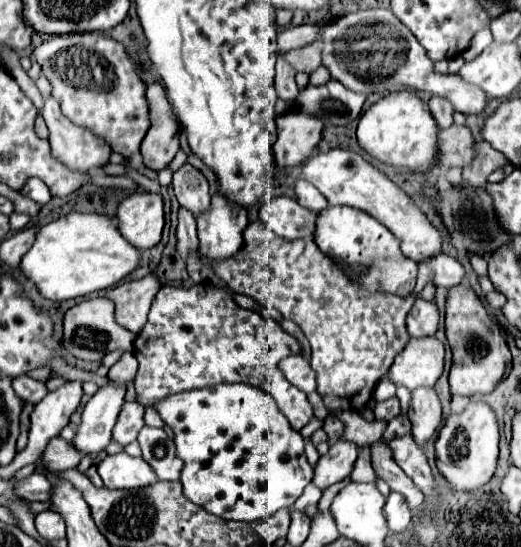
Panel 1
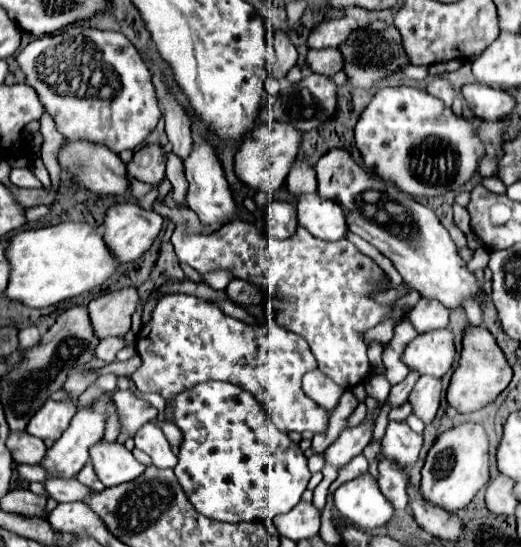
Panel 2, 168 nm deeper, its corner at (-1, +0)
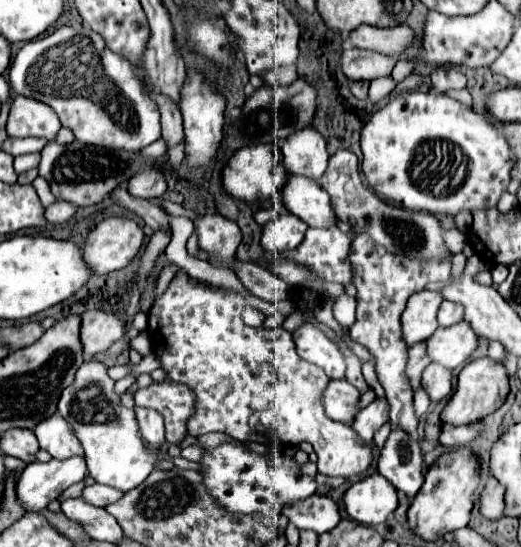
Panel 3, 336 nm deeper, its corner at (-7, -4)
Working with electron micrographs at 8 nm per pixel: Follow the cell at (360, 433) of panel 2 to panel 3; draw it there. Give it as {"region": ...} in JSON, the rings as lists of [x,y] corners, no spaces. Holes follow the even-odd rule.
{"region":[[[374,399],[366,409],[362,409],[352,423],[352,429],[364,443],[372,443],[372,435],[388,421],[390,407],[386,405],[386,399]]]}

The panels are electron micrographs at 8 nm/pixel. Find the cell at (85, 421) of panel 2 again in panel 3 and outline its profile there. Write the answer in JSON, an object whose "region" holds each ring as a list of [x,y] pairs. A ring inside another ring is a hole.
{"region":[[[74,455],[66,461],[34,461],[22,471],[16,485],[16,493],[28,511],[40,511],[52,499],[58,499],[64,489],[74,483],[80,483],[86,475],[86,461],[80,455]]]}

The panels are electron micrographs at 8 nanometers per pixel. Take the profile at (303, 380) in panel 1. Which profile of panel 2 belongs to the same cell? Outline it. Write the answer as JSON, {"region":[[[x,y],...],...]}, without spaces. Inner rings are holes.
{"region":[[[314,369],[314,371],[310,371],[310,373],[304,375],[304,379],[302,379],[302,389],[304,389],[304,393],[306,393],[316,405],[324,407],[326,411],[332,411],[332,409],[338,405],[342,393],[344,393],[344,391],[340,389],[340,385],[332,383],[332,381],[330,381],[328,377],[324,377],[324,373],[320,373],[318,369]]]}

